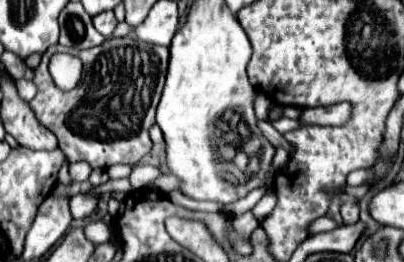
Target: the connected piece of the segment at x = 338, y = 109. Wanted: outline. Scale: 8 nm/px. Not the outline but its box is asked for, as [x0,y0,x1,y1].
[298,103,350,125]

